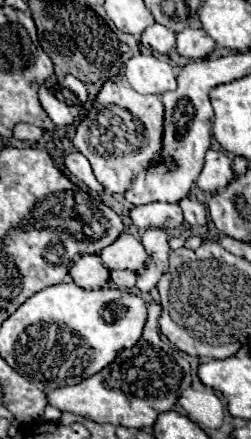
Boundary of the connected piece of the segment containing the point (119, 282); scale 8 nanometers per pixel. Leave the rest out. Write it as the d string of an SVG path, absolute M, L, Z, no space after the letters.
M110 271L110 279L118 289L134 289L136 283L136 273L134 271Z

